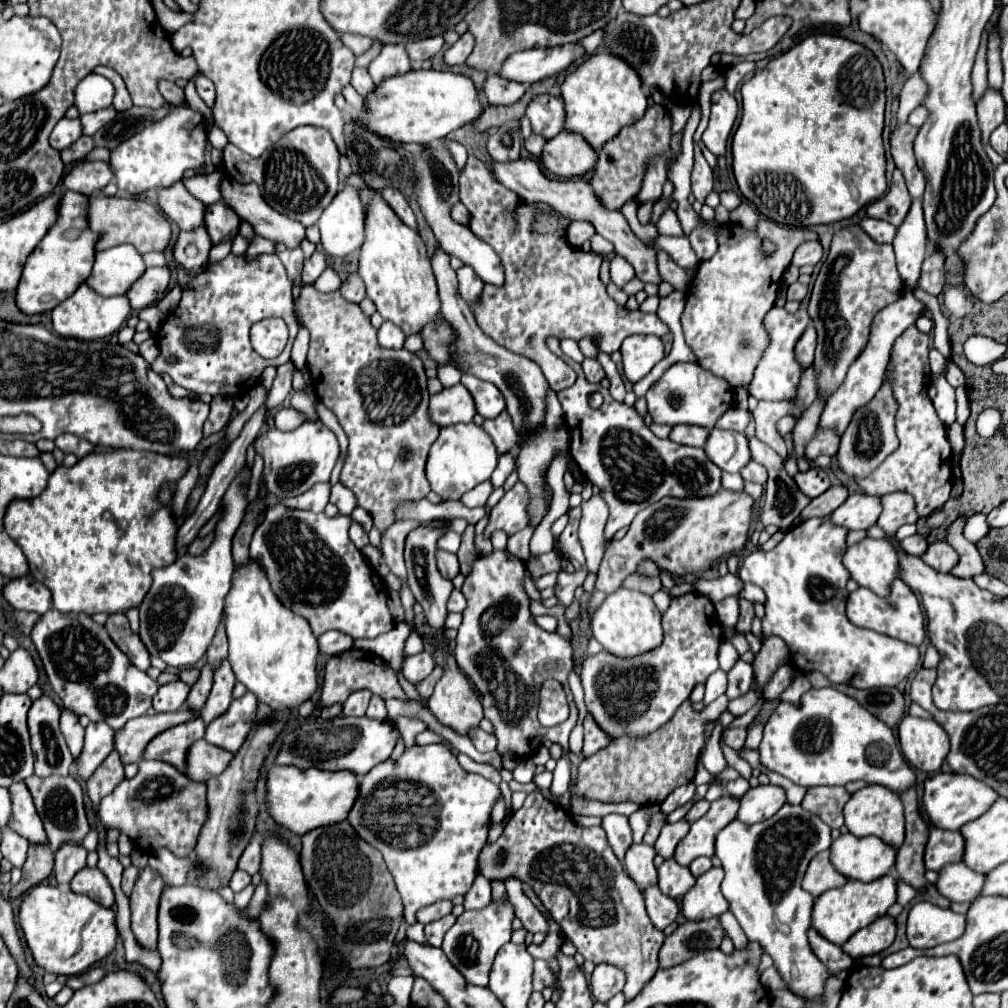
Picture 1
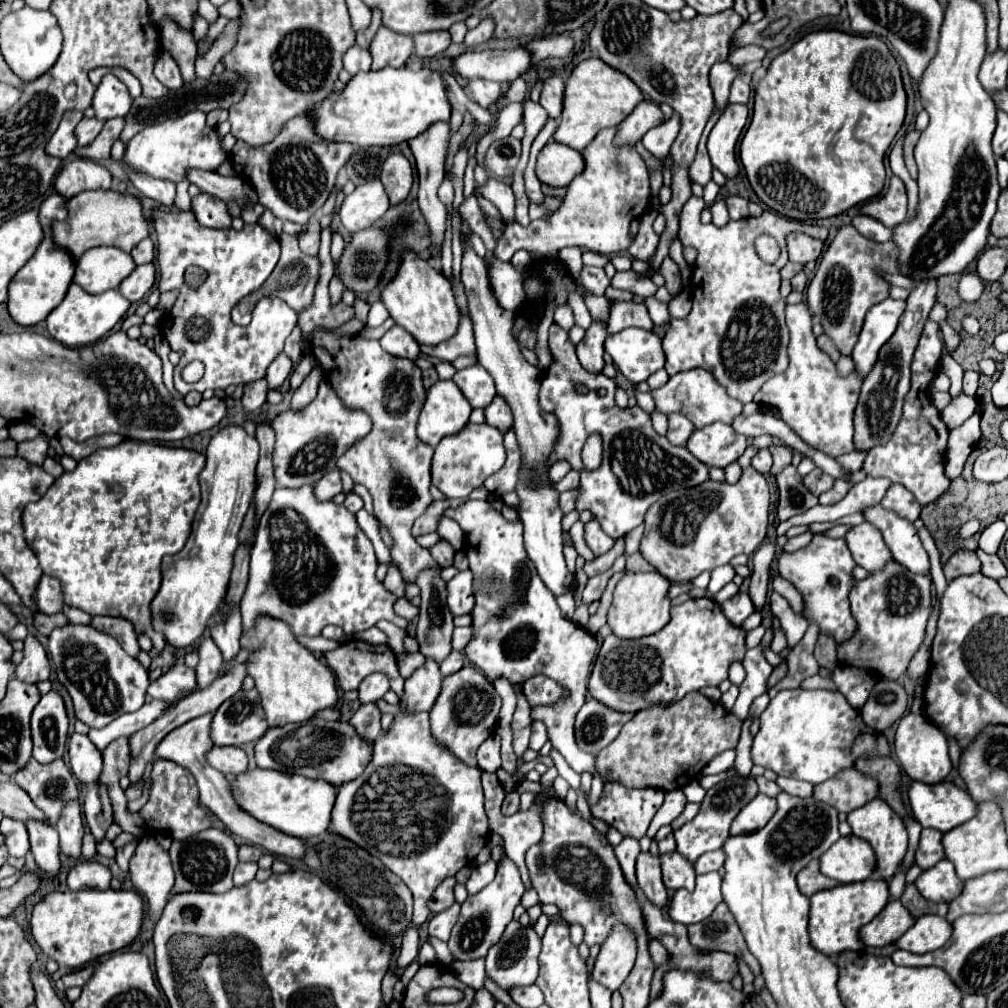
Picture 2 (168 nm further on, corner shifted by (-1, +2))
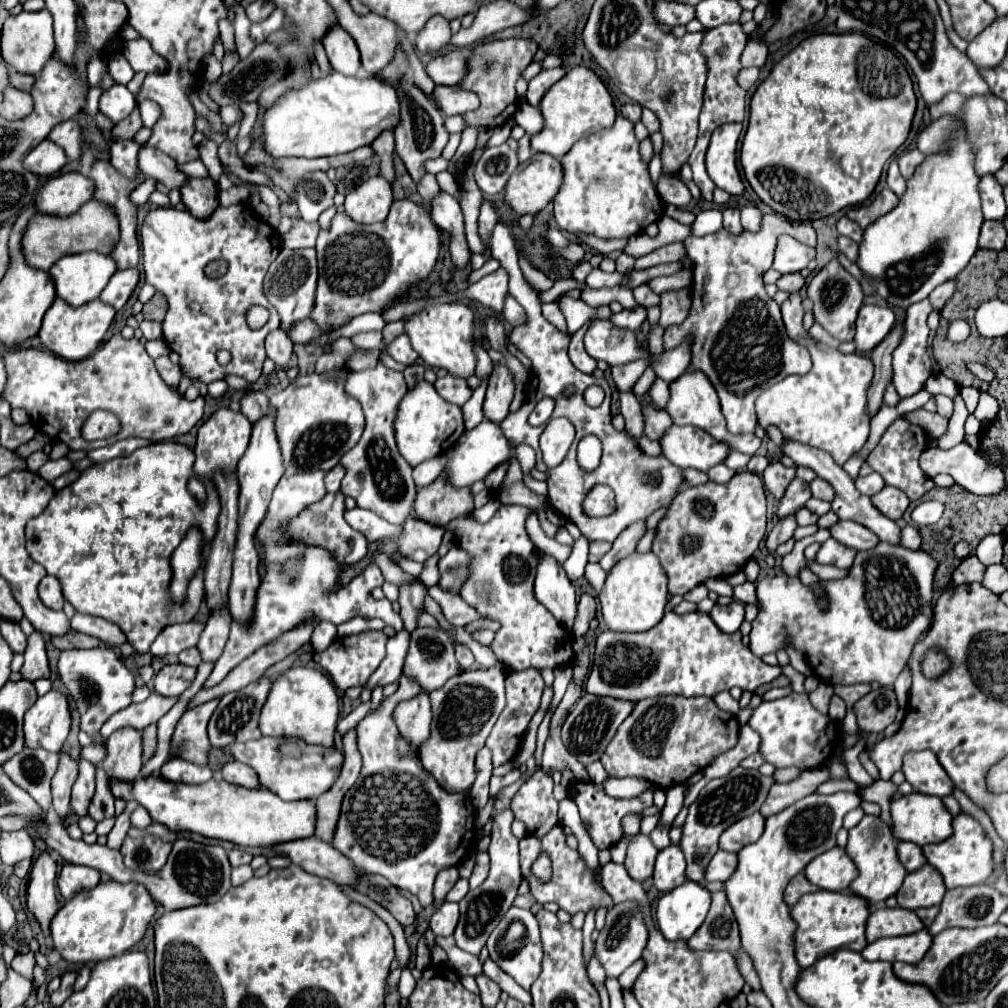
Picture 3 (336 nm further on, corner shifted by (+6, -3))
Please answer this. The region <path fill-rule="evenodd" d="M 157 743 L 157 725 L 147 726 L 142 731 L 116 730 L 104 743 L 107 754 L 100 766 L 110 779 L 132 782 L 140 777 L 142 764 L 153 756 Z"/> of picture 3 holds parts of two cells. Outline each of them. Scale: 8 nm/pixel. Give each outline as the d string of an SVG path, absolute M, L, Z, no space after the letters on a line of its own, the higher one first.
M150 725L142 730L142 761L150 760L158 743L157 725Z
M124 728L113 732L105 741L105 758L100 766L110 779L132 782L142 768L142 731Z

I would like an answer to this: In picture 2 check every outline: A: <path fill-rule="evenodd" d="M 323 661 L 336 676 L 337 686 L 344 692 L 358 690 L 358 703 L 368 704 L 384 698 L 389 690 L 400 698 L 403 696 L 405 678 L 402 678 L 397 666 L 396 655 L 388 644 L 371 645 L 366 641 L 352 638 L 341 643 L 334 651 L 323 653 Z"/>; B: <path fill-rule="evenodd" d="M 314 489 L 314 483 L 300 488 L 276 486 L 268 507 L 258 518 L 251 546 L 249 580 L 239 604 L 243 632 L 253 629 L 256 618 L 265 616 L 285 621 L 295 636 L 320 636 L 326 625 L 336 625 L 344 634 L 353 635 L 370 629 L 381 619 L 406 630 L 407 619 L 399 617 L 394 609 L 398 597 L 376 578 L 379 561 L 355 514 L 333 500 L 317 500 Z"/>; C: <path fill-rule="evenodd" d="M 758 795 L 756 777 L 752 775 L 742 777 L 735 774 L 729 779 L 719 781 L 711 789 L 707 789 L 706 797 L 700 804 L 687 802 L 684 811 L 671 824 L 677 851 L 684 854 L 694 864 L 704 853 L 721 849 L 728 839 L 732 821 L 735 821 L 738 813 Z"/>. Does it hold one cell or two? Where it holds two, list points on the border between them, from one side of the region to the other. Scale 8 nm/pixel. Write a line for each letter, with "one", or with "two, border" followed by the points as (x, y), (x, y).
A: two, border (358, 689), (359, 683), (371, 672), (376, 671), (382, 672), (388, 678), (390, 689)
B: one
C: two, border (700, 804), (695, 815), (673, 831)

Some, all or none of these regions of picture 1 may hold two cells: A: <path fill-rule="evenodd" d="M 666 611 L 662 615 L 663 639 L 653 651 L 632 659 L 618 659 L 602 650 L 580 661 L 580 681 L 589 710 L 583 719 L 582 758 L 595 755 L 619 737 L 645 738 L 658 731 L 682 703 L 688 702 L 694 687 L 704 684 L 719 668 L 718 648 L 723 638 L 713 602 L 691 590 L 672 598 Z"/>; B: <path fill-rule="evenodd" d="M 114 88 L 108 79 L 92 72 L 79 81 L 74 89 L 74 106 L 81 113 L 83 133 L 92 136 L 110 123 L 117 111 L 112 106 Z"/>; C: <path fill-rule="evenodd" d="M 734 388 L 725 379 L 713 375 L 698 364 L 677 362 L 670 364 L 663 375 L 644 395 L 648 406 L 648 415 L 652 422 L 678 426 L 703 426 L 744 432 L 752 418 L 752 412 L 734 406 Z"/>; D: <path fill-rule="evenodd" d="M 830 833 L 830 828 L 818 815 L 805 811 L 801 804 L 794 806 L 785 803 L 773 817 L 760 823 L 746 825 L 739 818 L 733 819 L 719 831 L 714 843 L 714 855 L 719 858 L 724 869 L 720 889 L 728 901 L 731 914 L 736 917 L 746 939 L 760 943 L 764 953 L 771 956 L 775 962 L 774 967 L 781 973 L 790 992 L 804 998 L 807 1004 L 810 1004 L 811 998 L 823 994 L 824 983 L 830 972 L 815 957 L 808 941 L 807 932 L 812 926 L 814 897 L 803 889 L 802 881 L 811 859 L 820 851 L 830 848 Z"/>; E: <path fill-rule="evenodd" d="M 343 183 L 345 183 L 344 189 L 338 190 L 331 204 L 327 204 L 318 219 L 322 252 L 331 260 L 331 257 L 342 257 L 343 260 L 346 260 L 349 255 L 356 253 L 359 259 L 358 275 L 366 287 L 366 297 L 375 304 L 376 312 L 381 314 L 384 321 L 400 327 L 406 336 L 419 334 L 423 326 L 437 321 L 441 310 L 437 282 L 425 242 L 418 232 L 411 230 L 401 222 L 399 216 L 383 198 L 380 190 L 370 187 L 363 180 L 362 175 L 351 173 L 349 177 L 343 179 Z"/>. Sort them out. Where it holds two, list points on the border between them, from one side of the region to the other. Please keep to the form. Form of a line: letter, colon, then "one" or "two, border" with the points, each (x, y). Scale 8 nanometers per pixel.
A: two, border (589, 714), (597, 725), (612, 739)
B: two, border (111, 106), (102, 106), (97, 110), (81, 115)
C: two, border (733, 405), (718, 418), (714, 424), (715, 427)
D: one
E: two, border (345, 186), (351, 186), (355, 190), (363, 205), (364, 236), (358, 253)

